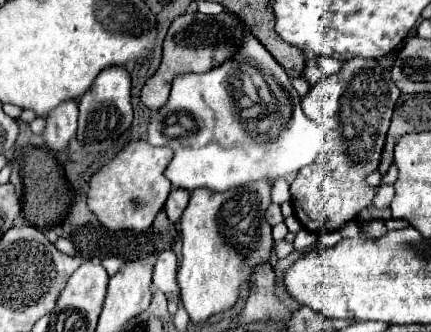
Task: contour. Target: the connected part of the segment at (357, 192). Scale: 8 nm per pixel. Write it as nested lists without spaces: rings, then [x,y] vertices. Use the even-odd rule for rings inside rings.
[[[374,59],[346,61],[338,75],[322,77],[302,99],[302,109],[314,123],[328,125],[324,153],[308,167],[300,169],[290,185],[294,197],[294,215],[310,233],[330,233],[368,207],[376,195],[366,177],[378,171],[390,117],[400,91],[394,85],[390,71],[382,69]]]

